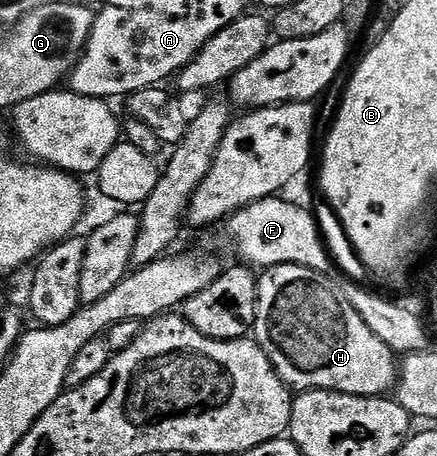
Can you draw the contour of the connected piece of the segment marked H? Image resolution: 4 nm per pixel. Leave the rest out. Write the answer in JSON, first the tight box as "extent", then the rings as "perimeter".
{"extent":[254,263,397,397],"perimeter":[[[287,263],[261,275],[254,338],[289,389],[384,397],[395,388],[397,356],[370,333],[331,274]]]}

